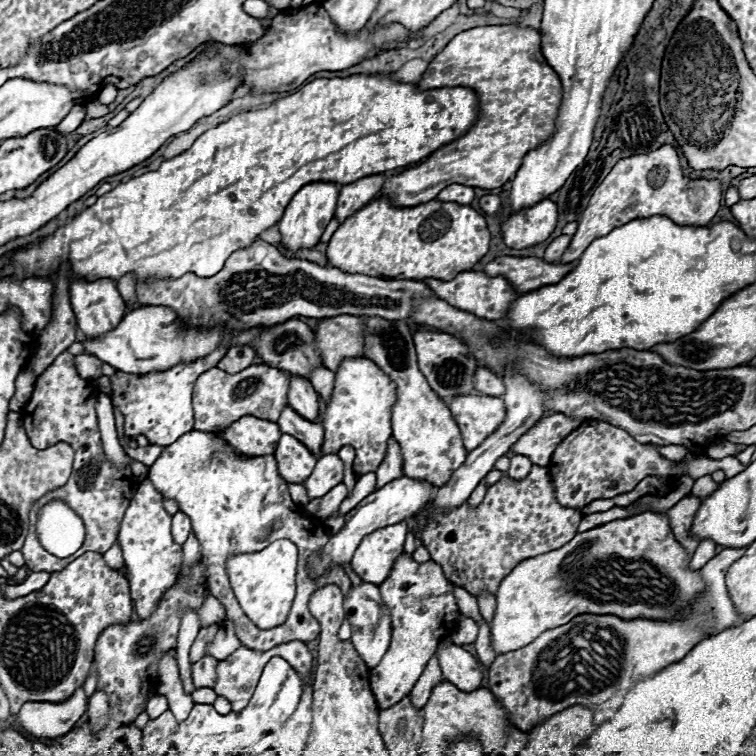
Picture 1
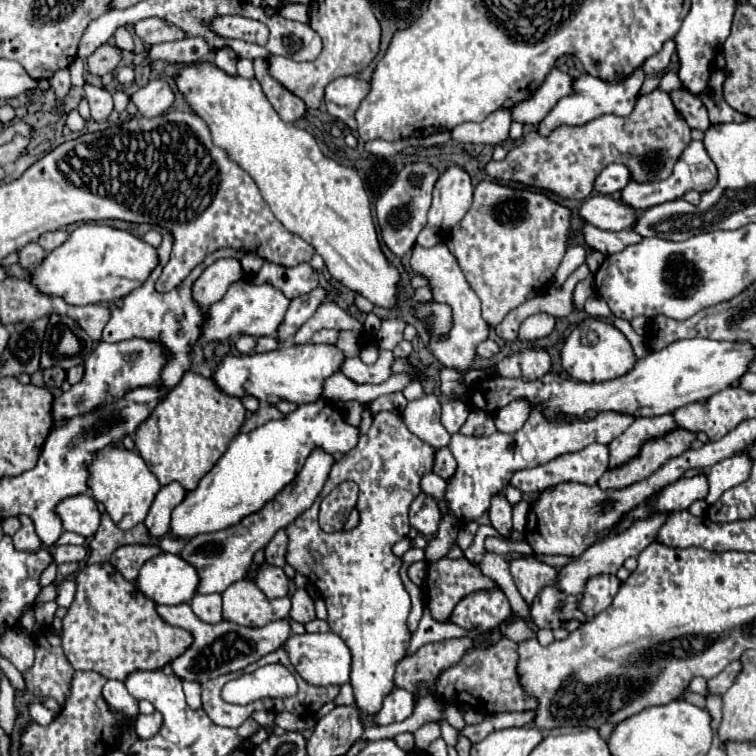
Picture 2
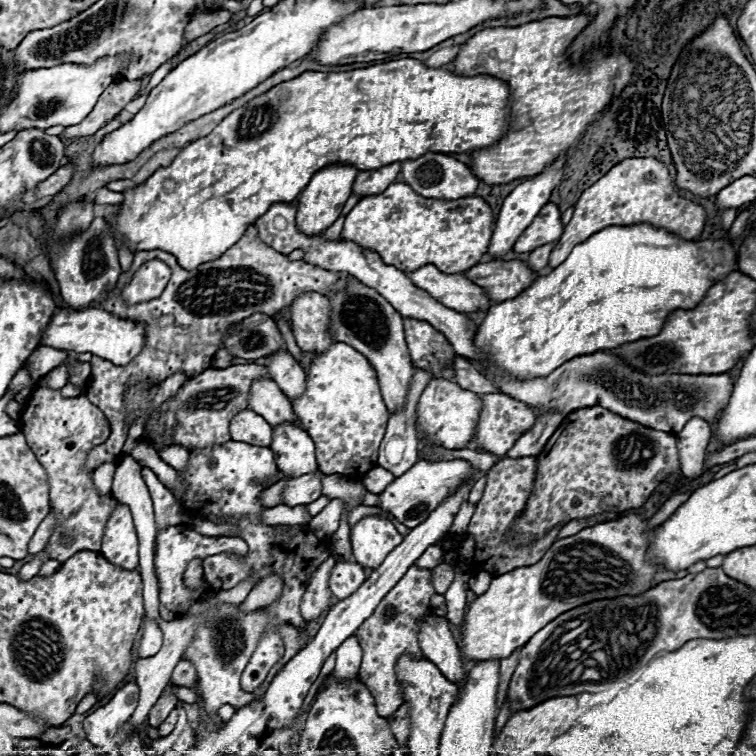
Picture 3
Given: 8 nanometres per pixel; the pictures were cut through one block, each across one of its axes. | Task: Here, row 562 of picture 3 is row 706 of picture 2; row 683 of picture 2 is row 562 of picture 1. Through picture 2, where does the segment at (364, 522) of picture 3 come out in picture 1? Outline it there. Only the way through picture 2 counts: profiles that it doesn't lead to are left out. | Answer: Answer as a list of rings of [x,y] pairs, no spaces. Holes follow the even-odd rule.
[[[400,522],[372,532],[360,542],[350,566],[362,582],[380,586],[388,578],[394,560],[404,552],[406,534],[408,524]]]

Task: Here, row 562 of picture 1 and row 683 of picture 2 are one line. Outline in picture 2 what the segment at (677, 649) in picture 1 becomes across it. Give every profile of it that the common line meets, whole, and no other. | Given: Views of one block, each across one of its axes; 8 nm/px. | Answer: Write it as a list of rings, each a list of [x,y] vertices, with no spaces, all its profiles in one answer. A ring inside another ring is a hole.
[[[736,660],[736,662],[732,662],[724,672],[720,672],[720,674],[714,676],[714,678],[710,678],[710,680],[708,680],[708,692],[710,692],[710,694],[724,694],[724,692],[732,686],[734,676],[738,674],[740,668],[742,668],[742,666],[740,666],[740,662]]]

